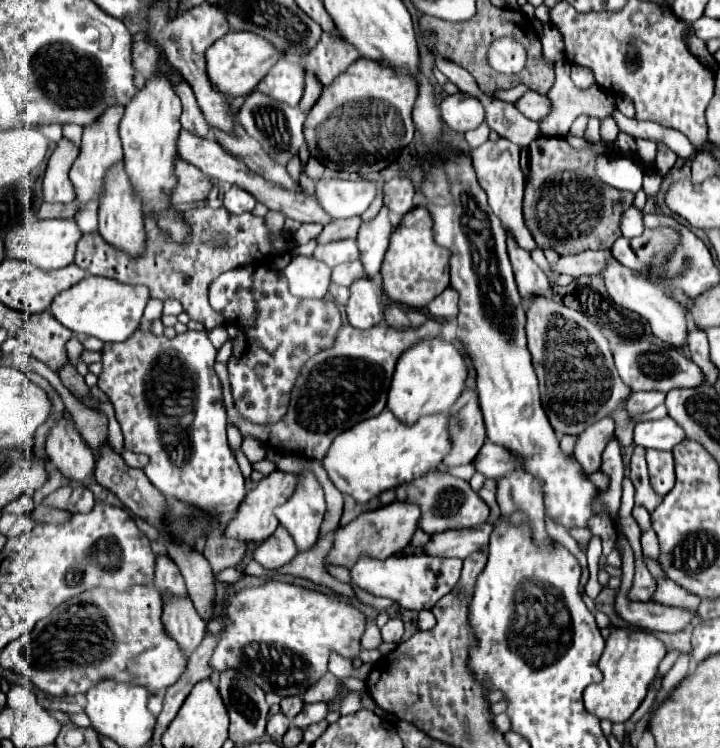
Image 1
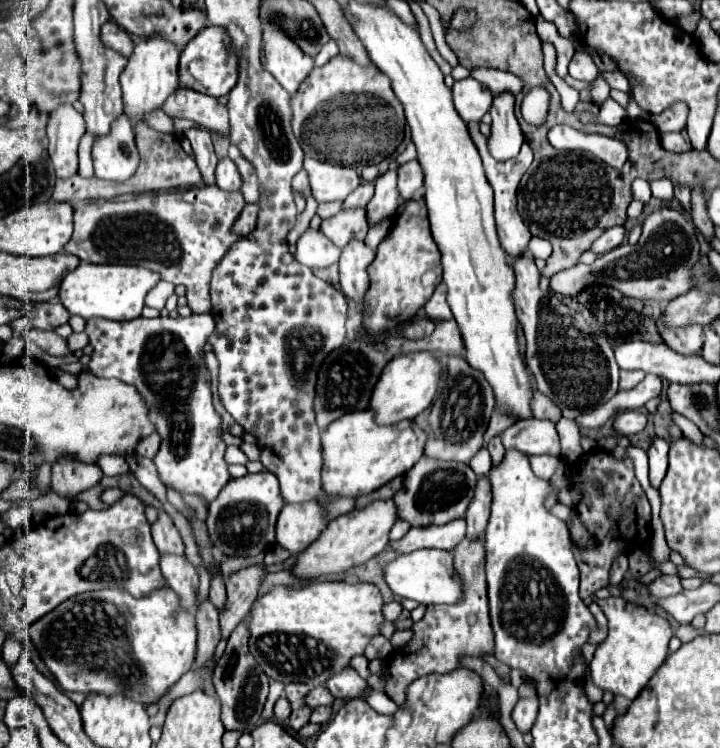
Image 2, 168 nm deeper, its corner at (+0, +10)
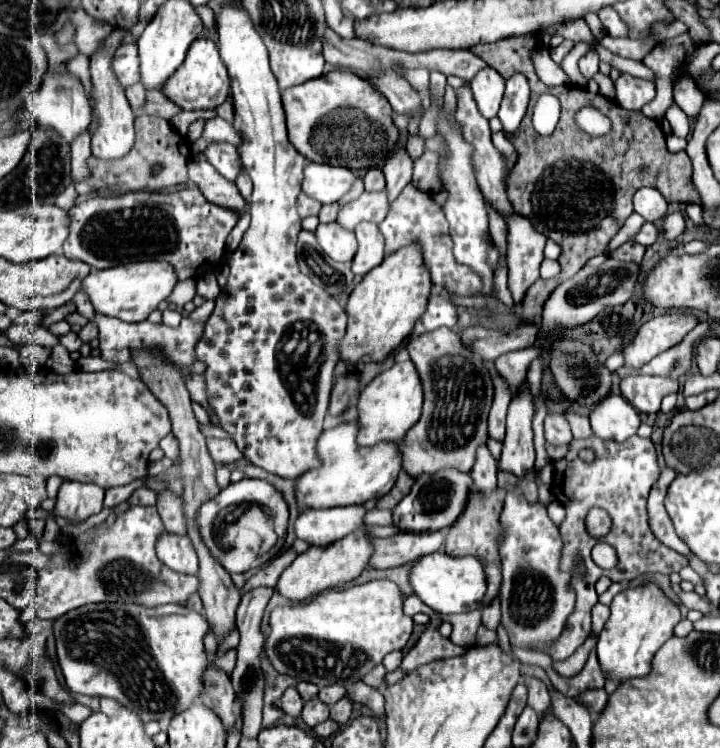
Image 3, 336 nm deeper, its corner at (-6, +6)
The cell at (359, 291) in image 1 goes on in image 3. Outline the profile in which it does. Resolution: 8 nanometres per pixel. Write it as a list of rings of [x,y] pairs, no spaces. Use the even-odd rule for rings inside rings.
[[[360,222],[356,226],[358,252],[352,260],[354,274],[368,274],[384,260],[384,236],[376,224]]]

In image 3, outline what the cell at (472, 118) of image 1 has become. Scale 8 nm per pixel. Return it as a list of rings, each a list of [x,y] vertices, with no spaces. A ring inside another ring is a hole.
[[[490,66],[482,68],[482,72],[478,72],[474,76],[474,80],[470,80],[470,88],[474,94],[474,100],[478,104],[478,110],[484,118],[494,118],[498,114],[500,102],[502,102],[502,88],[504,88],[504,78]]]

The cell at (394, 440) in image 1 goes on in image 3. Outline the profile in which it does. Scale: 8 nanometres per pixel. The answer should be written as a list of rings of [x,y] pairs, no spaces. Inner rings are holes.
[[[338,424],[324,430],[318,438],[318,458],[322,464],[304,472],[296,480],[296,502],[302,510],[306,508],[330,508],[330,506],[352,506],[364,504],[370,498],[384,496],[396,482],[402,470],[402,458],[398,452],[398,442],[378,442],[370,448],[356,444],[358,424]]]

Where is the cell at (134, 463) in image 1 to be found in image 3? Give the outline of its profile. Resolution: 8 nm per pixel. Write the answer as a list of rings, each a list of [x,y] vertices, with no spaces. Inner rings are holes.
[[[168,434],[168,436],[160,442],[160,448],[164,450],[166,458],[170,458],[170,460],[176,460],[176,458],[178,458],[178,440],[176,440],[174,434]]]

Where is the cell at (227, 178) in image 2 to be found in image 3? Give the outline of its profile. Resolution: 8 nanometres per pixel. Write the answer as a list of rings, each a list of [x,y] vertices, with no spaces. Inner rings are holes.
[[[212,142],[204,150],[206,160],[228,180],[236,180],[240,174],[240,160],[238,150],[228,142]]]

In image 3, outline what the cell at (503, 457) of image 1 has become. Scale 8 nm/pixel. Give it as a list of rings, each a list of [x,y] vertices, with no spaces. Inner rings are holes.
[[[550,414],[544,420],[544,432],[546,432],[546,440],[554,446],[562,446],[562,444],[570,444],[572,442],[572,432],[570,426],[566,422],[566,418],[562,414]]]

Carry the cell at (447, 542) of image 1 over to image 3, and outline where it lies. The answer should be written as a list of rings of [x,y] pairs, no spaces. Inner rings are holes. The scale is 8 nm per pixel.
[[[398,532],[390,538],[374,538],[374,556],[370,558],[370,568],[402,566],[442,548],[444,548],[444,532],[434,534]]]

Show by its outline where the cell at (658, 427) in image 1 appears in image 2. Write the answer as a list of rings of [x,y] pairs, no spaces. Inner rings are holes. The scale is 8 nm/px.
[[[628,410],[628,412],[618,412],[614,420],[614,430],[620,434],[638,434],[644,430],[648,418],[640,410]]]

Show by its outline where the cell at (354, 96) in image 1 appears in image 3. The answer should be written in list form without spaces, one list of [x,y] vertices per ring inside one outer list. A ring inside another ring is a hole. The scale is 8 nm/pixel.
[[[332,70],[324,76],[308,80],[306,84],[288,88],[282,92],[282,106],[286,112],[288,136],[294,148],[306,156],[310,162],[330,164],[330,166],[346,166],[354,172],[366,172],[370,168],[382,168],[384,160],[398,146],[398,128],[392,124],[392,108],[388,100],[384,100],[370,82],[362,80],[350,70]]]

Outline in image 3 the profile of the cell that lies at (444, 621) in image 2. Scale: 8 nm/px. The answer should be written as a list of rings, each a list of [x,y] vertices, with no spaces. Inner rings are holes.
[[[494,488],[494,492],[482,494],[482,492],[470,492],[470,500],[466,504],[466,512],[462,512],[462,516],[458,516],[458,522],[454,522],[448,528],[446,534],[446,550],[450,556],[476,556],[486,570],[486,578],[488,578],[488,592],[484,598],[484,604],[488,604],[500,588],[500,580],[502,580],[502,564],[498,564],[498,532],[502,532],[502,524],[500,524],[500,512],[502,512],[502,496],[506,496],[506,492],[502,492],[502,488]]]

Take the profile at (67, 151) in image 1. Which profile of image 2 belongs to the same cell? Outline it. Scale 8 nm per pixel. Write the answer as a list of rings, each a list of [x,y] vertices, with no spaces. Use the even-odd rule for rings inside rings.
[[[70,104],[58,106],[48,120],[48,154],[56,178],[66,180],[78,172],[78,144],[86,132],[84,118]]]

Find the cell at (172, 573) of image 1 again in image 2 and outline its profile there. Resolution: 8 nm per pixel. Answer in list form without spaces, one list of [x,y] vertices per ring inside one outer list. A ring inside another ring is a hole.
[[[160,510],[160,518],[152,526],[152,538],[160,554],[176,554],[176,556],[184,554],[182,538],[164,510]]]

